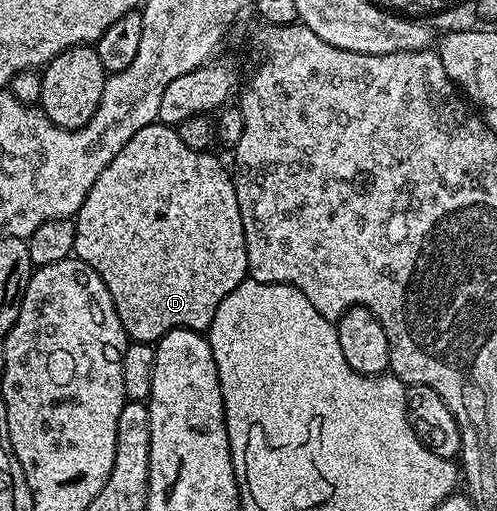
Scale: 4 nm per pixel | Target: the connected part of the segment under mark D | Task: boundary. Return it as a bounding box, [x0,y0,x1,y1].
[73,122,249,344]

